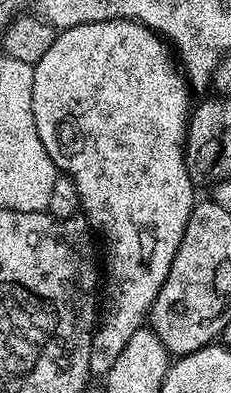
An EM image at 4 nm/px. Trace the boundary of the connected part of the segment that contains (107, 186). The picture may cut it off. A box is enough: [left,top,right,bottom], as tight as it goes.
[33,19,197,377]

